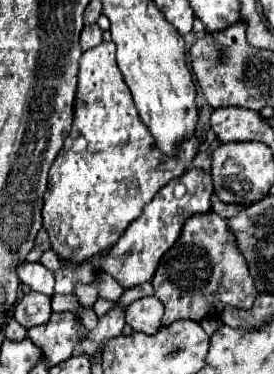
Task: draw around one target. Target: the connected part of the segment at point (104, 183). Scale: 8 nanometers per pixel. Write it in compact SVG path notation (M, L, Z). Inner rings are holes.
M102 42L80 58L74 124L68 140L50 168L42 216L52 250L74 264L82 264L94 254L112 248L156 192L188 170L202 144L200 134L194 132L190 140L180 144L174 156L156 150L154 138L142 124L132 94L118 70L114 42ZM76 134L88 142L86 150L78 154L72 150Z

